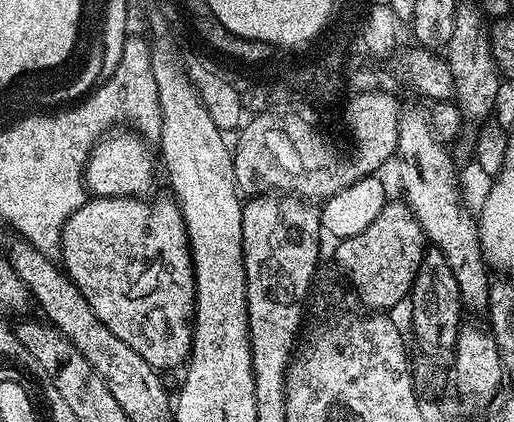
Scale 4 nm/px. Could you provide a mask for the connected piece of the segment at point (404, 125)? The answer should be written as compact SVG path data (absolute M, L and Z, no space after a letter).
M411 108L399 117L399 133L395 156L399 160L399 180L407 191L405 202L417 218L424 237L431 240L438 252L449 262L453 276L457 278L459 296L468 313L489 309L492 277L487 277L489 265L483 258L479 241L479 226L473 212L463 205L459 193L459 176L455 173L456 161L447 153L448 145L435 134L428 113Z

